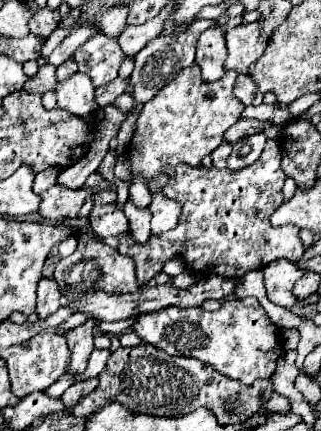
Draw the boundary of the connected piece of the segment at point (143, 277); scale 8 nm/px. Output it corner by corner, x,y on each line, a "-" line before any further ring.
268,141
260,159
240,171
228,169
206,169
202,165
178,165
170,167
168,183
162,187
164,197
178,201
181,199
182,212
178,224
168,233
150,235
150,239
140,245
132,239
132,233
120,235
118,251
136,259
136,277
138,287
144,287
154,275
158,275
166,261
182,257
190,271
200,271
202,267
208,273
222,277
238,279
248,271
266,267
272,261
288,259
296,263
304,255
304,245
298,237
297,226
288,224
282,227
270,225
270,215
274,207
280,207
284,171
282,171
282,149
278,141

